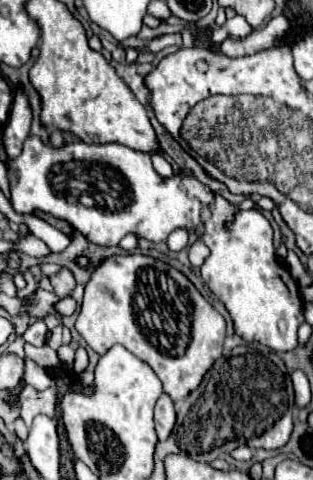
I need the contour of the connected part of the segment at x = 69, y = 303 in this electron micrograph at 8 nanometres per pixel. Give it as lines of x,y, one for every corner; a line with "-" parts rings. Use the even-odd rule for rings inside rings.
63,297
63,299
59,299
57,303
55,303
55,309
57,309
57,313
59,315
73,315
73,311
75,311
75,299
73,297

